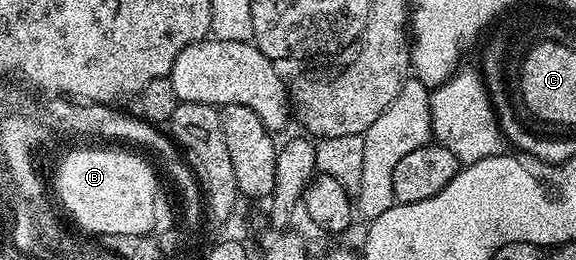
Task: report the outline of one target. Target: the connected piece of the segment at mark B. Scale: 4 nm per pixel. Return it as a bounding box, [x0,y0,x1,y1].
[54,151,156,237]

